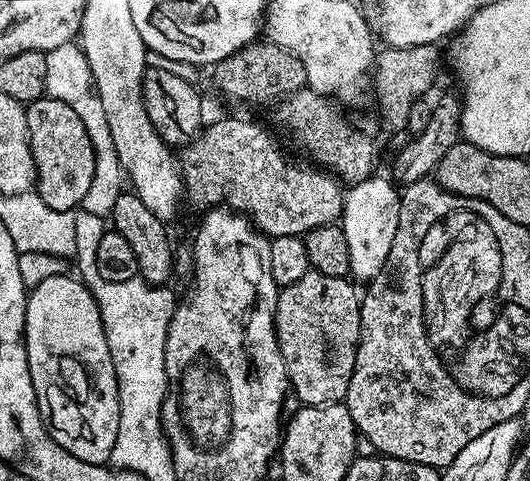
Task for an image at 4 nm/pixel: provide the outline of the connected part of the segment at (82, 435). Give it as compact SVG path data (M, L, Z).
M70 274L49 276L36 287L29 289L26 298L25 342L28 370L31 371L32 386L38 399L38 409L40 410L42 421L48 430L48 434L61 448L68 450L68 454L72 454L76 458L80 458L89 464L105 465L112 454L112 446L116 446L116 430L120 430L120 398L118 397L116 370L112 366L112 354L108 350L108 342L104 338L104 326L100 318L100 310L94 300L94 295L90 293L89 288L82 283L81 279L75 278Z

